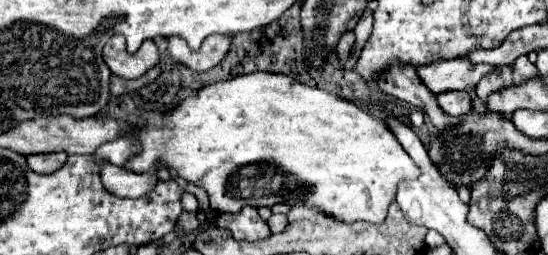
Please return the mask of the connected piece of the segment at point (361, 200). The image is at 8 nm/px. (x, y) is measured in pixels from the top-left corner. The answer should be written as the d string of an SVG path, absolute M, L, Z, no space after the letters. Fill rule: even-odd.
M254 72L254 74L242 74L236 76L232 80L226 82L216 82L216 84L208 84L204 86L198 96L190 96L184 98L174 110L160 114L160 112L152 112L152 114L144 114L146 118L146 126L140 130L138 138L142 142L142 154L134 156L130 164L126 164L126 168L136 170L138 174L154 174L154 166L158 162L162 162L168 170L176 170L182 178L186 178L188 182L198 184L200 188L204 188L210 196L210 210L216 212L240 212L244 206L274 206L274 204L288 204L288 206L296 206L298 200L304 196L304 204L322 212L324 216L336 218L340 222L374 222L380 224L386 218L388 206L394 202L396 192L398 192L398 184L404 180L416 180L420 176L420 168L416 166L416 162L404 152L404 148L400 146L400 142L396 140L396 136L392 134L392 130L378 118L370 116L368 112L364 112L362 108L358 108L356 104L344 100L338 94L326 92L326 90L318 90L318 88L310 88L306 84L300 84L298 80L286 76L286 74L270 74L270 72Z

